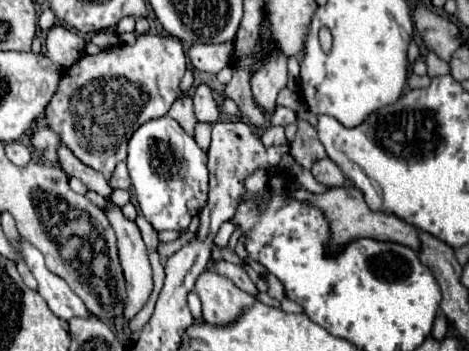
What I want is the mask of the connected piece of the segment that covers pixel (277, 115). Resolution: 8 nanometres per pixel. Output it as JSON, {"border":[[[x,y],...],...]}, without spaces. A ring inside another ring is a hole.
{"border":[[[277,107],[273,117],[271,117],[271,125],[289,125],[293,123],[297,117],[295,117],[295,111],[291,111],[289,107]]]}

